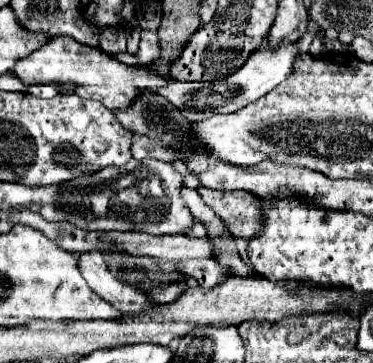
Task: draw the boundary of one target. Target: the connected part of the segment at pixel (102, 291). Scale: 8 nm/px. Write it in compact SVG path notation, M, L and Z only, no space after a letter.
M85 253L77 259L79 259L79 271L87 281L89 289L93 289L101 299L111 303L123 315L137 315L155 305L135 287L125 287L121 281L117 281L109 273L101 253Z

